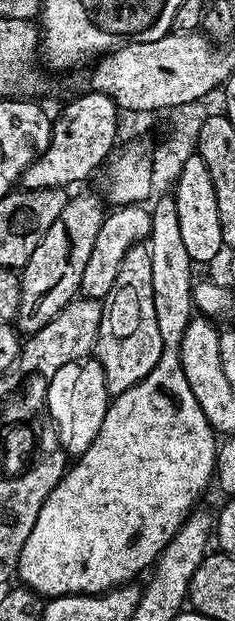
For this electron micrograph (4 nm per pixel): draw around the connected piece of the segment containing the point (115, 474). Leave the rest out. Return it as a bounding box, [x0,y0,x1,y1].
[16,197,219,599]

